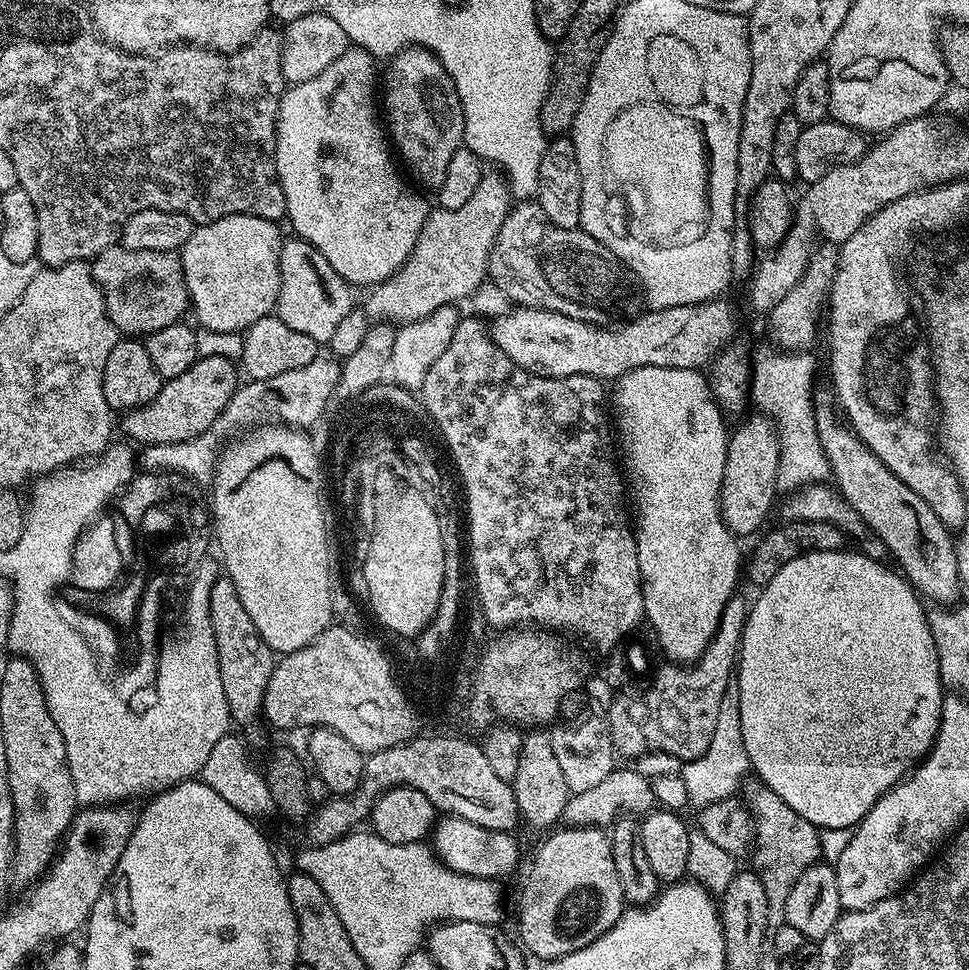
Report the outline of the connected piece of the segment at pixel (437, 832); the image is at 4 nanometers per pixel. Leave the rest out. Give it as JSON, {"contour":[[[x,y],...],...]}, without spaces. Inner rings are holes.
{"contour":[[[448,814],[437,819],[430,836],[430,847],[437,859],[456,873],[502,880],[502,877],[510,875],[517,868],[520,860],[520,848],[514,837],[513,833],[488,829]]]}

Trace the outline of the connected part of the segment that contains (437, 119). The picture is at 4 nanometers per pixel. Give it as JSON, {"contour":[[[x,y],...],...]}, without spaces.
{"contour":[[[403,48],[397,56],[391,57],[389,64],[392,65],[389,66],[388,73],[385,76],[383,73],[382,76],[382,112],[386,117],[386,132],[390,137],[391,147],[399,159],[400,156],[404,159],[405,166],[412,171],[413,178],[417,180],[415,183],[421,189],[439,190],[442,182],[446,182],[446,169],[450,167],[450,158],[454,158],[454,154],[464,142],[463,108],[455,84],[440,65],[438,57],[427,48]]]}

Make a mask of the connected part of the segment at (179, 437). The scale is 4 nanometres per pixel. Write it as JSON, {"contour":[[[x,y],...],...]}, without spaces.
{"contour":[[[204,354],[194,362],[194,366],[190,366],[190,370],[186,370],[186,374],[178,374],[178,378],[163,381],[158,394],[150,403],[123,413],[124,432],[129,436],[127,439],[137,440],[140,446],[147,446],[186,442],[202,434],[220,417],[236,393],[238,368],[233,361],[232,364],[224,356]]]}

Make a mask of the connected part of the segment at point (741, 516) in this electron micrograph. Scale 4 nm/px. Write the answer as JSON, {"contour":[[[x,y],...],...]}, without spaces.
{"contour":[[[763,414],[753,415],[749,420],[742,421],[736,432],[734,428],[728,437],[726,470],[720,483],[720,517],[737,538],[748,536],[751,532],[759,533],[765,527],[764,519],[767,518],[776,496],[778,500],[776,474],[779,464],[779,442],[776,429],[769,417]]]}

